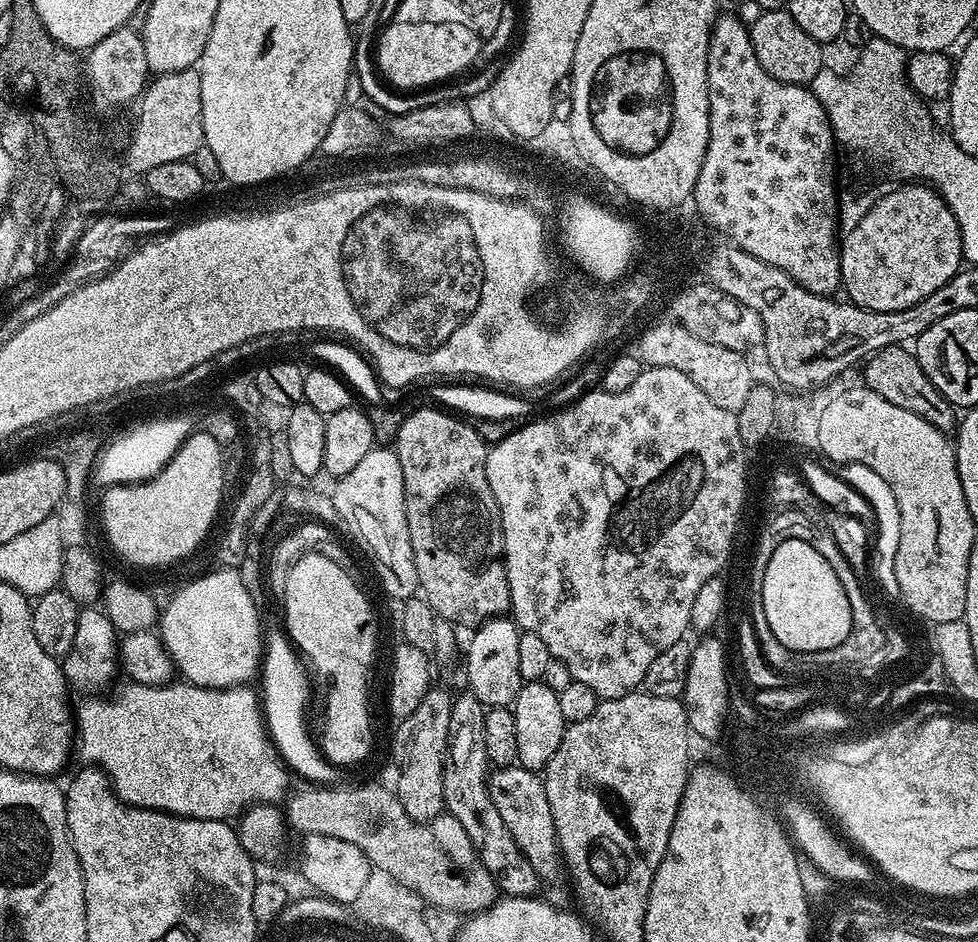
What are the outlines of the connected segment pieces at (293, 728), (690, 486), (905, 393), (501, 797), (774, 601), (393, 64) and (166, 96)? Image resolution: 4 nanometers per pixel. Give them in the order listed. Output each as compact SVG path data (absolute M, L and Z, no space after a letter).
M276 628L267 629L266 643L262 648L262 676L264 672L264 696L262 692L262 715L276 751L293 773L305 776L308 782L328 782L334 772L319 743L308 733L308 699L312 688L308 685L309 669L298 655L291 639Z
M670 366L645 367L627 390L589 390L580 399L553 411L553 416L545 420L529 419L521 423L517 432L488 449L484 465L490 490L498 502L504 531L504 565L506 582L510 582L511 619L523 631L538 634L538 638L546 642L553 660L561 660L566 670L570 670L572 679L582 682L582 686L590 686L601 700L622 698L637 691L654 658L658 658L662 650L674 646L674 642L685 639L684 631L689 631L692 622L694 594L702 590L704 576L711 575L723 563L729 541L736 533L736 512L740 512L742 497L740 442L736 438L736 423L733 423L732 416L716 406L717 402L710 402L708 395L679 370L670 370Z
M903 345L886 347L873 353L865 361L862 370L868 376L870 384L876 390L880 390L886 396L887 401L894 404L894 406L918 414L924 421L930 422L931 425L945 434L951 433L957 427L958 414L955 405L949 403L930 381L929 376L922 370L920 360L917 359L911 349Z
M519 766L502 768L491 773L490 791L494 806L498 806L498 814L502 814L502 822L506 822L506 830L510 830L514 842L518 842L522 854L530 866L534 866L541 881L548 882L562 876L560 843L556 841L556 827L543 779Z
M804 541L782 542L770 555L762 582L762 606L774 636L792 652L830 650L851 632L851 608L844 586L826 558Z
M425 22L425 23L389 23L388 29L380 36L376 44L375 63L378 71L387 83L400 90L424 90L428 84L436 84L439 80L448 80L459 72L467 73L472 63L480 56L482 37L466 26L458 26L458 22Z
M196 68L157 75L145 87L139 97L139 104L140 113L136 116L136 125L134 123L131 125L130 135L126 140L126 168L129 173L143 174L154 170L154 166L163 166L165 162L191 160L199 148L205 147L202 126L202 82Z

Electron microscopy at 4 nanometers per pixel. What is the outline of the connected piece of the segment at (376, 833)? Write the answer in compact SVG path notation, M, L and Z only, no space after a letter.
M368 784L348 790L334 790L332 786L310 786L308 790L296 793L284 806L289 824L303 835L322 834L326 837L342 838L350 845L358 846L365 859L375 868L385 870L395 882L412 891L427 905L459 914L475 914L492 907L498 899L496 877L482 866L474 846L462 830L462 822L443 812L428 821L415 821L403 809L393 789L380 784Z

